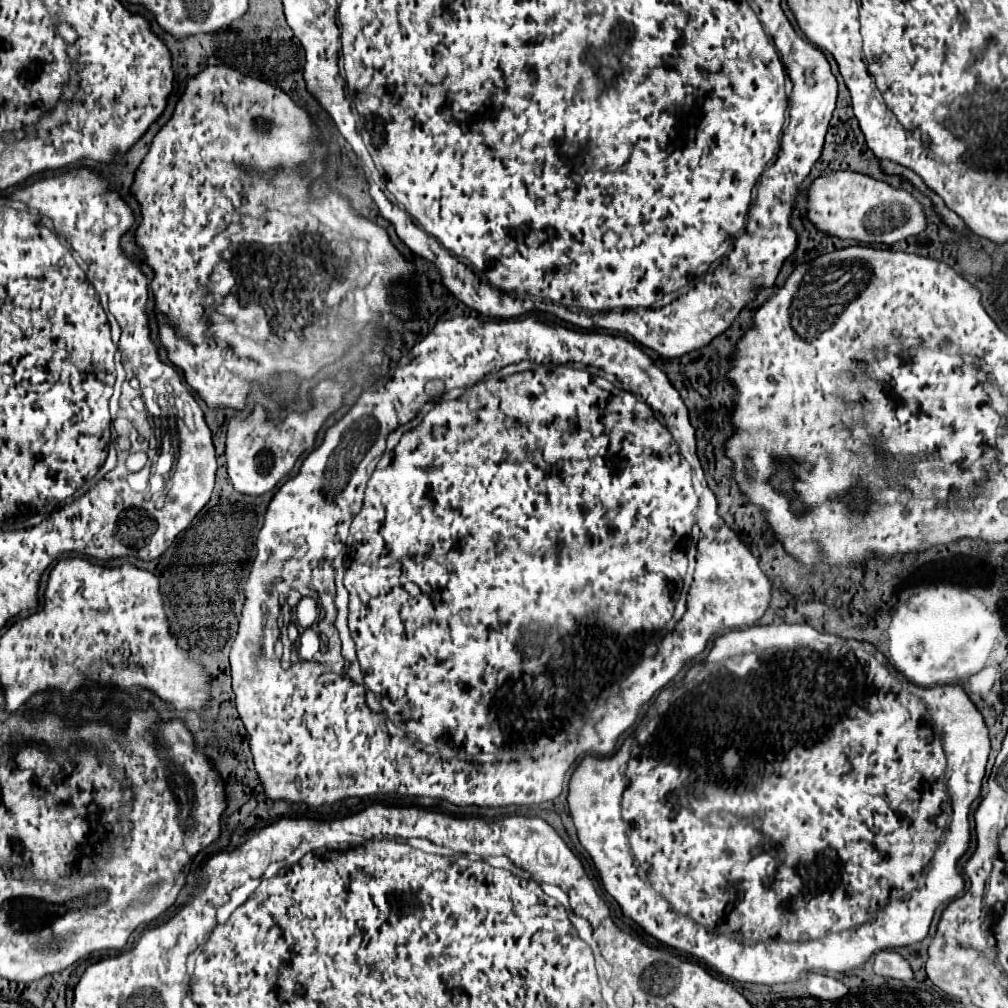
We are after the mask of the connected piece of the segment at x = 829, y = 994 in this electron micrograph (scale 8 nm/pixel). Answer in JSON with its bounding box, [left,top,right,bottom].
[805,974,849,1000]

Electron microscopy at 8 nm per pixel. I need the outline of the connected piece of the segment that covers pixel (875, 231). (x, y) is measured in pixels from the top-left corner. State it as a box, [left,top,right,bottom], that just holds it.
[807,172,927,244]

